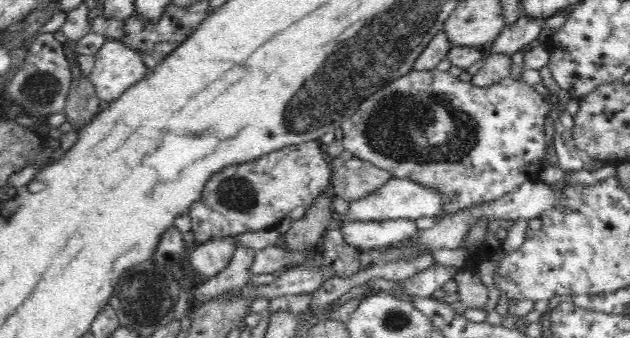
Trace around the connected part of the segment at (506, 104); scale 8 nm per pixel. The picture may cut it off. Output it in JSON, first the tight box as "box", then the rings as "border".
{"box":[342,50,584,215],"border":[[[521,50],[514,53],[511,74],[503,81],[483,87],[473,82],[463,82],[437,69],[409,71],[364,99],[357,111],[345,119],[342,123],[344,149],[359,159],[389,171],[393,178],[407,178],[439,190],[447,198],[447,203],[441,207],[444,215],[495,201],[515,191],[522,183],[537,180],[538,173],[543,169],[542,159],[546,150],[545,118],[552,108],[557,107],[557,101],[567,105],[572,100],[581,101],[584,96],[574,97],[561,89],[546,66],[540,70],[540,78],[550,96],[543,98],[539,95],[538,87],[528,85],[523,80],[523,56]]]}

